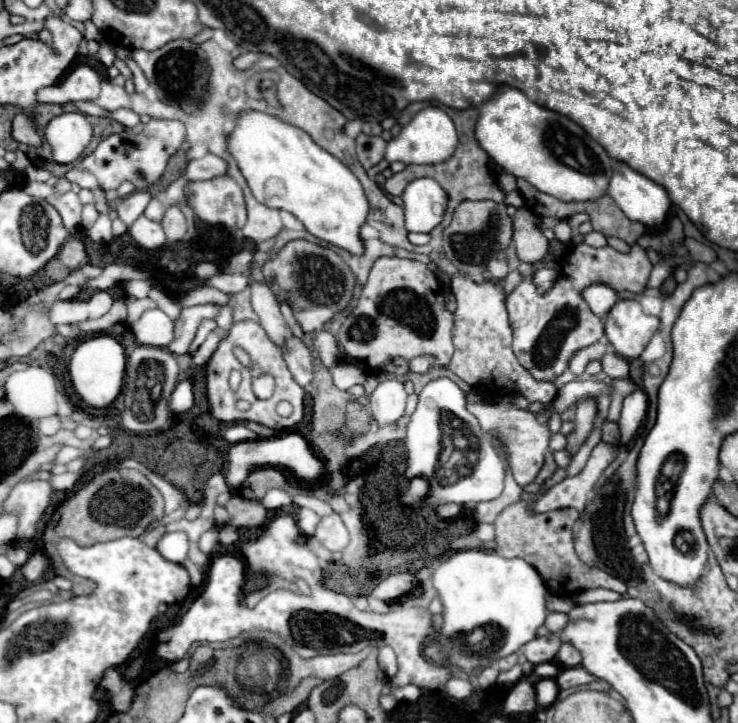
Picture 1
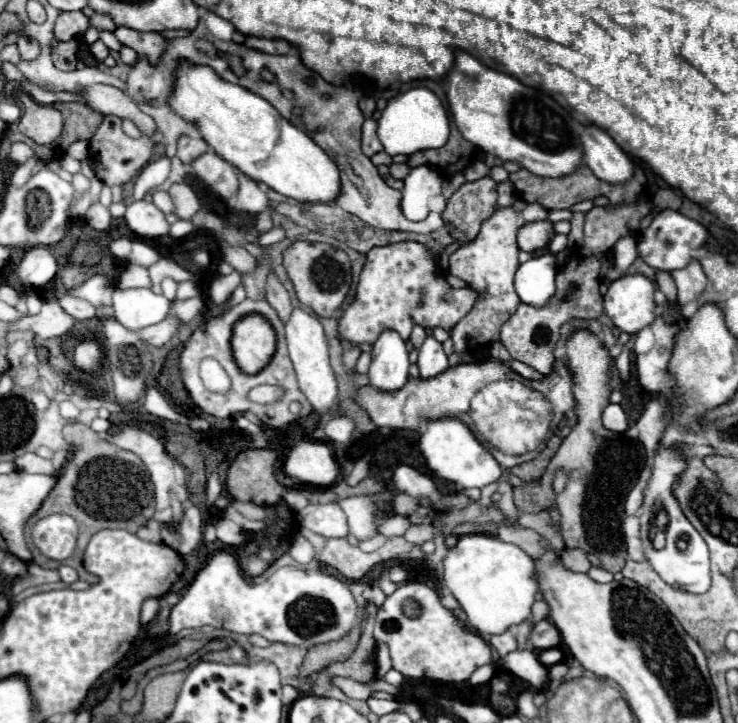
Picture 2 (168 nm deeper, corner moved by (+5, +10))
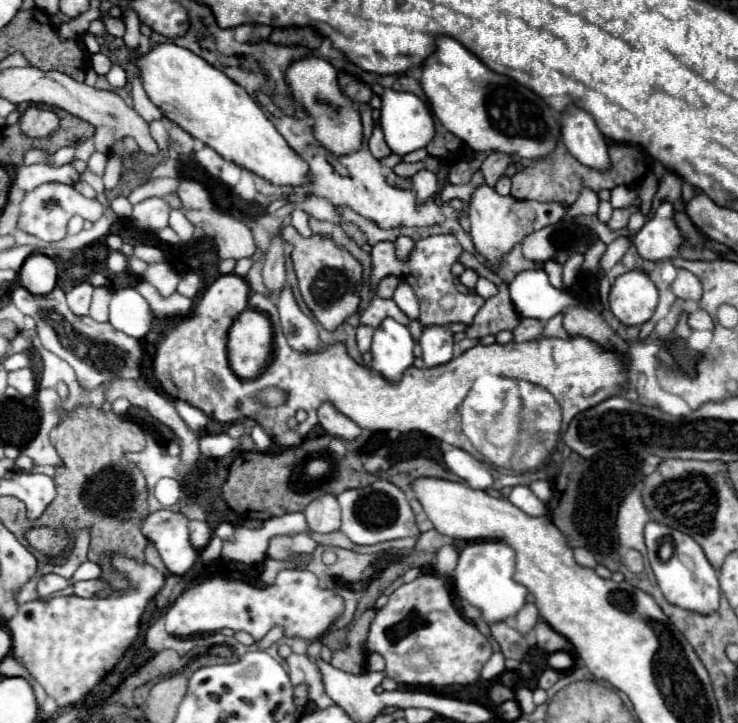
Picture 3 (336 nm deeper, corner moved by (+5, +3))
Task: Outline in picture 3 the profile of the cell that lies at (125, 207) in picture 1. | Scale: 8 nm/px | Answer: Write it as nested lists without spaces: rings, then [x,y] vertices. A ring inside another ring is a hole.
[[[162,119],[150,121],[150,135],[152,135],[154,141],[160,145],[160,149],[162,149],[162,157],[168,157],[168,155],[166,155],[166,147],[168,147],[170,137],[168,137],[168,129],[166,129],[166,125],[164,125]]]

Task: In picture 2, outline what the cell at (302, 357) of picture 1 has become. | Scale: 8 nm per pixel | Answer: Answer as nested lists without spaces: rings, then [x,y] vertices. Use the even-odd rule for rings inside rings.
[[[272,272],[268,274],[268,282],[266,282],[266,300],[278,312],[280,320],[286,324],[286,320],[290,318],[290,312],[292,312],[292,302],[290,302],[286,288],[276,280],[276,276]]]

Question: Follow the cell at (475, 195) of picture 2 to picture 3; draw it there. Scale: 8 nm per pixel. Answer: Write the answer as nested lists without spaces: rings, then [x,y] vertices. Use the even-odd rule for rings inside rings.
[[[500,151],[488,153],[484,163],[482,163],[482,175],[484,175],[486,183],[494,185],[504,175],[504,171],[510,163],[512,163],[512,155],[506,155],[506,153],[500,153]]]

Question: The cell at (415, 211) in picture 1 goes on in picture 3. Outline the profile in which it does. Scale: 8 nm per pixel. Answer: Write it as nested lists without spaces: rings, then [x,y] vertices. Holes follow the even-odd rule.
[[[428,169],[418,171],[412,177],[412,183],[414,183],[414,191],[418,193],[418,203],[426,203],[432,195],[438,193],[438,177]]]

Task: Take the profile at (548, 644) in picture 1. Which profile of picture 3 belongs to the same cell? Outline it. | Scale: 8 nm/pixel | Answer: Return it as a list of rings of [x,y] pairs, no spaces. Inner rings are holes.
[[[540,621],[540,623],[534,627],[534,631],[536,631],[538,647],[540,647],[542,651],[546,651],[546,653],[564,651],[564,649],[570,647],[570,645],[568,645],[568,639],[562,637],[562,635],[558,635],[558,633],[556,633],[548,623],[544,623],[544,621]]]

